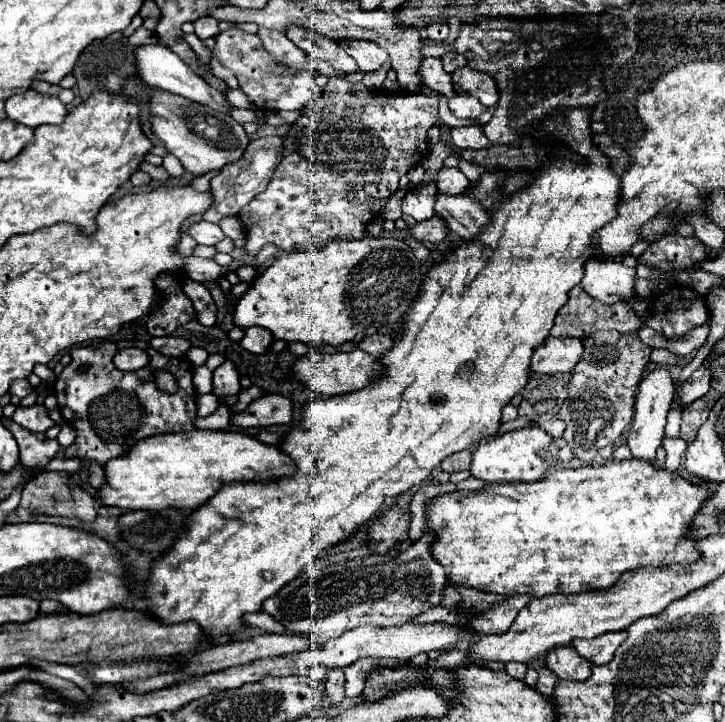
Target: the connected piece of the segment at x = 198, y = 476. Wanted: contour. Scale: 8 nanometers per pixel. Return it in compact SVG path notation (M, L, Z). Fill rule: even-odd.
M193 429L189 433L159 433L157 437L147 437L145 441L137 441L137 445L133 445L133 449L129 449L129 453L125 457L117 457L113 461L107 461L103 469L105 469L105 483L97 491L99 503L105 505L105 507L119 507L119 509L129 509L129 511L161 511L161 509L167 509L167 507L173 507L173 509L197 509L199 505L207 503L223 485L227 485L231 481L261 481L261 479L277 479L277 477L285 477L285 475L293 475L295 473L293 461L285 453L281 453L277 447L273 447L273 445L259 443L253 437L243 435L243 433L235 433L235 431L201 431L201 429Z

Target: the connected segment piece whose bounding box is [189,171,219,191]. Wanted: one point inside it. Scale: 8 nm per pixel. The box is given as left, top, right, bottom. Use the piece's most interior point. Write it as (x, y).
(202, 183)

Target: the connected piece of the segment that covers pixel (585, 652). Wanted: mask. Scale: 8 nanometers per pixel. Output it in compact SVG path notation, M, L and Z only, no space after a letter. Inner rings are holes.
M605 633L601 637L595 637L595 639L589 639L589 641L585 641L585 639L573 641L573 647L587 661L591 661L595 665L605 665L605 663L609 663L613 659L615 649L625 639L627 639L627 633Z

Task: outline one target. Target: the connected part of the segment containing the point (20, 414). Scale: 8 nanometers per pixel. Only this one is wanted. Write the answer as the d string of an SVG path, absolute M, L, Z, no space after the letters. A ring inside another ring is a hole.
M31 405L31 407L17 407L13 413L13 421L33 433L45 433L53 427L53 419L49 417L49 409L45 405Z

